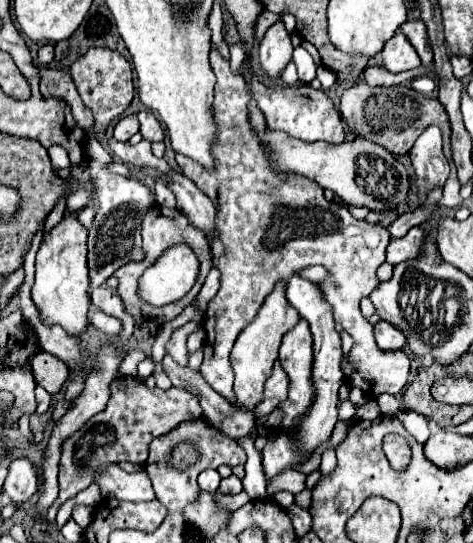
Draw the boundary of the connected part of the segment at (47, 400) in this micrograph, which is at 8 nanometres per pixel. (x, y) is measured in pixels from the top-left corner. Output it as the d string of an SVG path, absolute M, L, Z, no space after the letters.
M37 388L37 392L35 392L35 396L37 396L37 414L43 414L43 412L47 412L49 410L49 406L51 406L51 394L49 392L45 392L43 388Z

